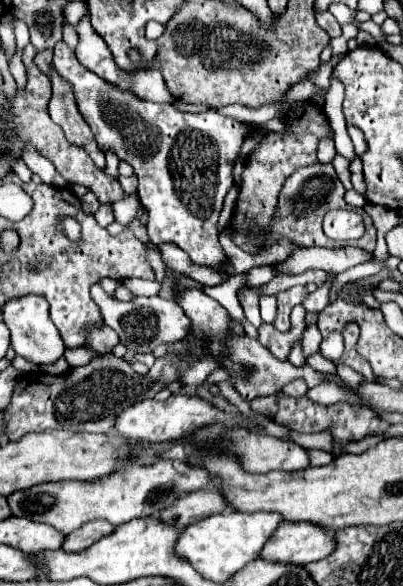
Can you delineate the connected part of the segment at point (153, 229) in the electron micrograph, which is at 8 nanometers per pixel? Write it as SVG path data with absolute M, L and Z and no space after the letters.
M66 42L54 46L54 68L74 84L78 110L92 128L102 150L112 148L130 162L138 176L138 196L148 210L148 238L152 242L174 242L194 264L222 270L226 254L218 242L218 216L222 202L234 186L234 162L252 128L216 110L184 114L172 104L138 100L116 90L106 80L84 68Z

